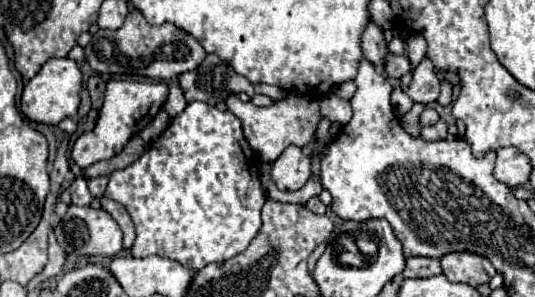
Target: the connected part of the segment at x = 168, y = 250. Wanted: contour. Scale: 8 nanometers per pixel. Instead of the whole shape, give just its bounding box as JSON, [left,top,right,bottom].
[105,101,267,271]

